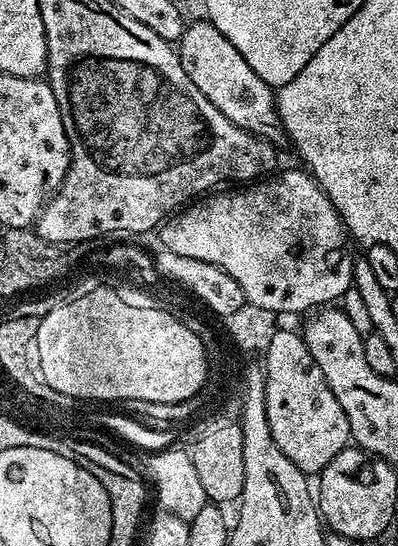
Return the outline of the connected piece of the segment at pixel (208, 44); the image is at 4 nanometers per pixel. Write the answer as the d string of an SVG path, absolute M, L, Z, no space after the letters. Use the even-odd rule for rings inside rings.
M200 17L197 23L189 22L184 28L182 37L178 40L178 54L182 69L186 69L186 77L194 81L198 93L222 113L234 125L238 125L244 131L257 135L259 139L265 139L267 143L280 145L285 142L284 129L280 125L280 114L276 111L276 96L273 88L269 87L250 65L246 65L246 57L218 33L218 29L207 18Z

